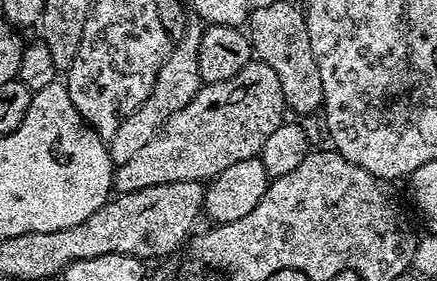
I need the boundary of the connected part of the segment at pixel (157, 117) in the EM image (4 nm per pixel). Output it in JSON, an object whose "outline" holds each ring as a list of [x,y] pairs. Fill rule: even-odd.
{"outline":[[[189,17],[186,36],[178,39],[169,50],[162,68],[158,70],[158,80],[154,84],[150,96],[146,96],[144,103],[130,116],[126,116],[126,120],[122,120],[118,132],[114,132],[114,136],[108,142],[113,167],[128,163],[149,140],[154,140],[154,136],[160,131],[162,124],[166,124],[166,120],[170,120],[170,116],[174,116],[174,112],[186,108],[186,104],[190,104],[190,100],[194,100],[194,96],[202,85],[198,72],[198,44],[202,44],[205,29],[205,23],[201,22],[199,18]]]}

